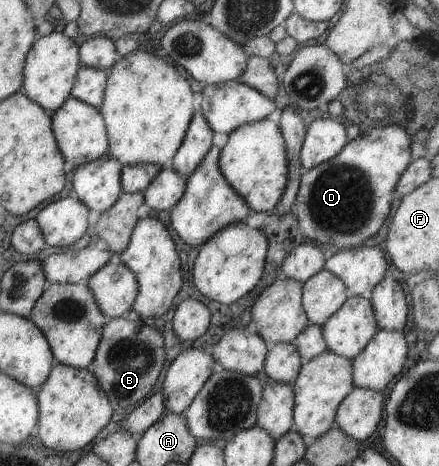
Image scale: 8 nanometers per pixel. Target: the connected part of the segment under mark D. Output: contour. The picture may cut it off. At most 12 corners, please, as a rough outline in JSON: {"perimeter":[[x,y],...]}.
{"perimeter":[[281,109],[288,180],[309,242],[364,245],[412,160],[403,126],[369,128],[299,175],[306,133]]}

